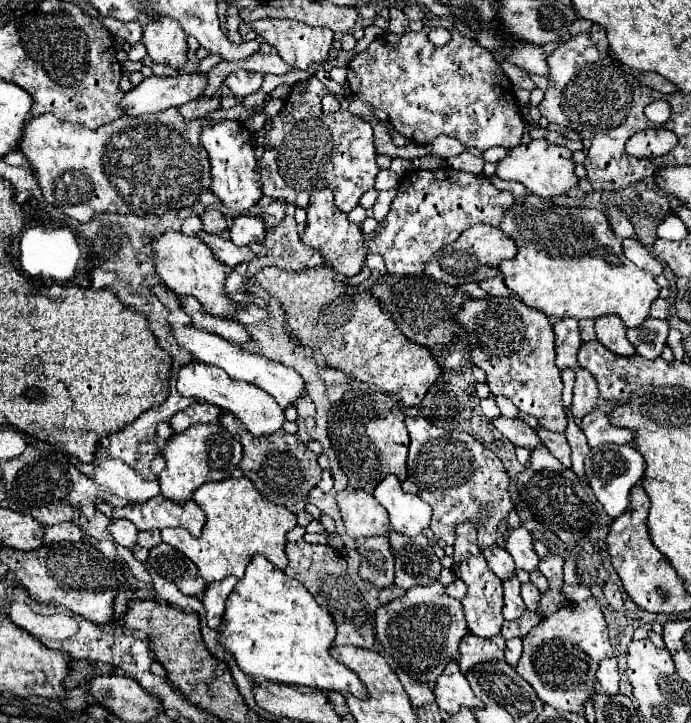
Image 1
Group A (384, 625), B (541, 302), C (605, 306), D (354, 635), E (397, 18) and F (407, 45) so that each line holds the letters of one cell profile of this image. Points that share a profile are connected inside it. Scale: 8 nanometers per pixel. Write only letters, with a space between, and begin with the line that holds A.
A
B C
D
E
F

